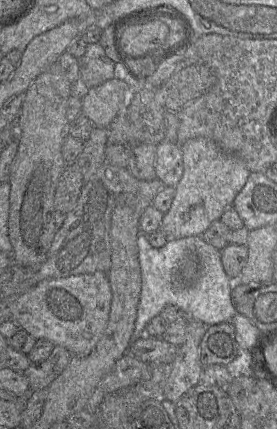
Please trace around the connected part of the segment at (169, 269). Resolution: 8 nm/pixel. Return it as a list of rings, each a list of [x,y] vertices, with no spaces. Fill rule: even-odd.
[[[140,233],[137,239],[137,245],[142,290],[138,304],[133,341],[145,334],[147,324],[165,304],[178,305],[190,319],[200,321],[207,327],[231,322],[231,319],[238,314],[231,299],[234,281],[224,271],[221,262],[221,252],[214,246],[206,243],[201,236],[169,240],[162,248],[157,249],[151,246],[147,235]],[[192,252],[199,259],[200,273],[192,285],[178,285],[176,268],[178,268],[184,255]]]

